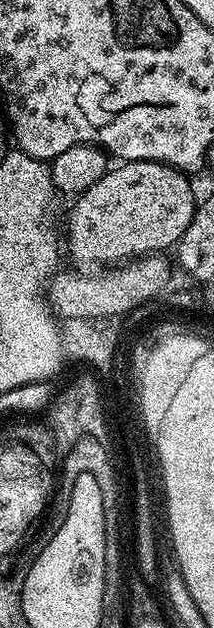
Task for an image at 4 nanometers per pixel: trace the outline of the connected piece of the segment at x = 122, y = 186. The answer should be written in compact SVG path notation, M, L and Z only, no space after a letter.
M123 162L116 166L119 167L108 169L101 180L74 199L75 207L67 218L67 250L79 262L119 264L156 252L167 252L183 237L195 215L197 197L187 179L190 177L184 171L175 170L163 162Z

